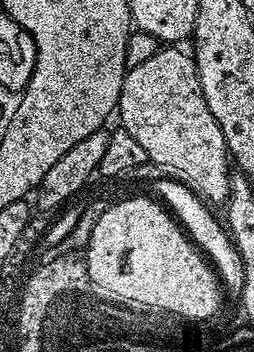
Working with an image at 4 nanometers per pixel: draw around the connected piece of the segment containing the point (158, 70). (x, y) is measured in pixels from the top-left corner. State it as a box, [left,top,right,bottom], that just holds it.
[118,45,230,205]

